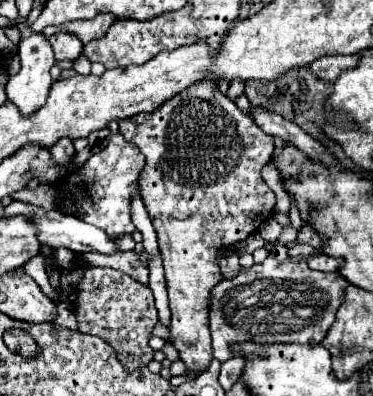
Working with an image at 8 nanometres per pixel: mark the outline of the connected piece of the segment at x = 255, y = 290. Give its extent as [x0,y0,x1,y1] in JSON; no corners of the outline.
[210,258,348,362]

